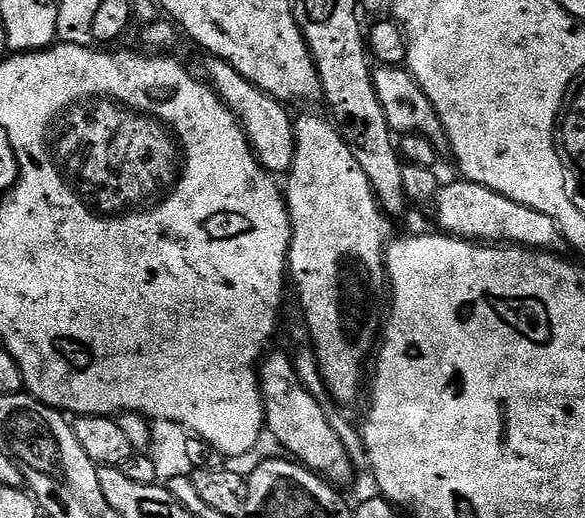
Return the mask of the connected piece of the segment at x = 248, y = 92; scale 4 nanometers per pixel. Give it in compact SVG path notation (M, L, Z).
M213 58L206 64L205 70L209 73L208 85L212 86L229 111L237 117L242 130L249 141L249 147L253 149L253 155L261 163L264 170L268 170L274 176L288 175L293 157L295 156L295 144L293 143L294 119L284 105L264 94L255 84L248 82L242 74L235 72L231 64L227 64L221 58Z

